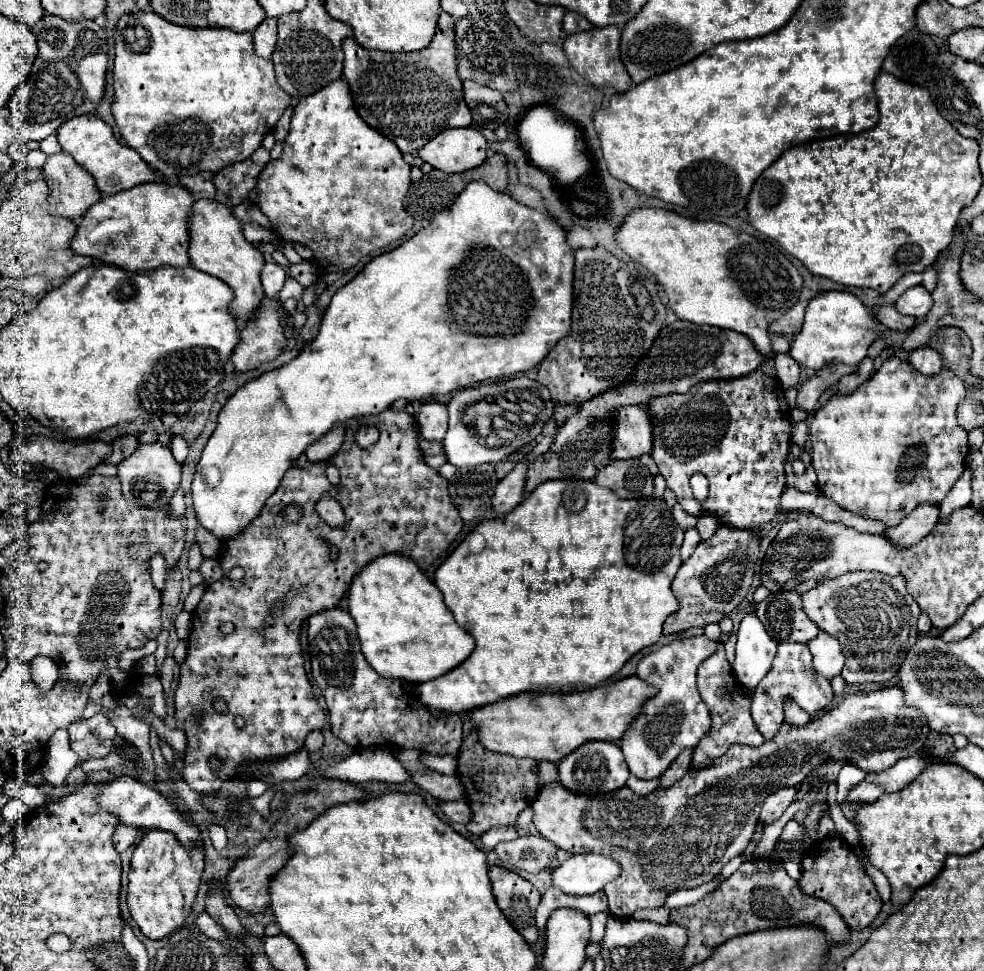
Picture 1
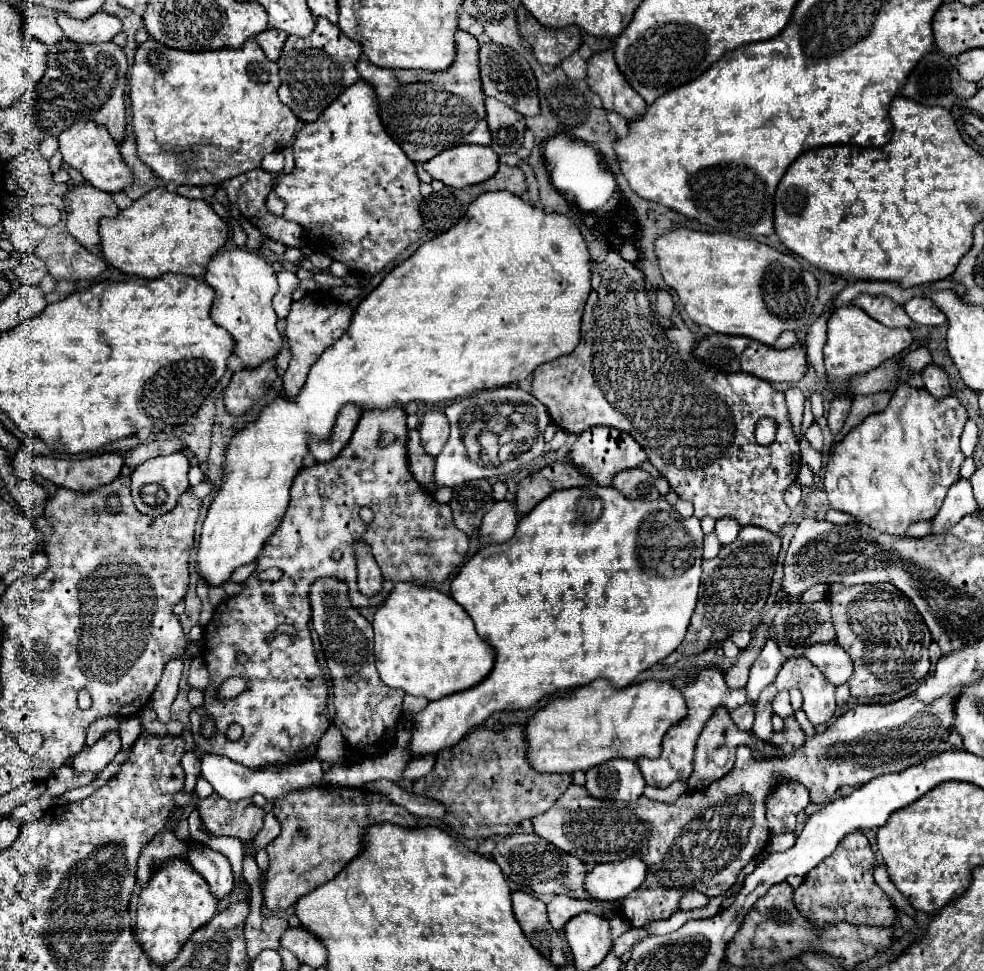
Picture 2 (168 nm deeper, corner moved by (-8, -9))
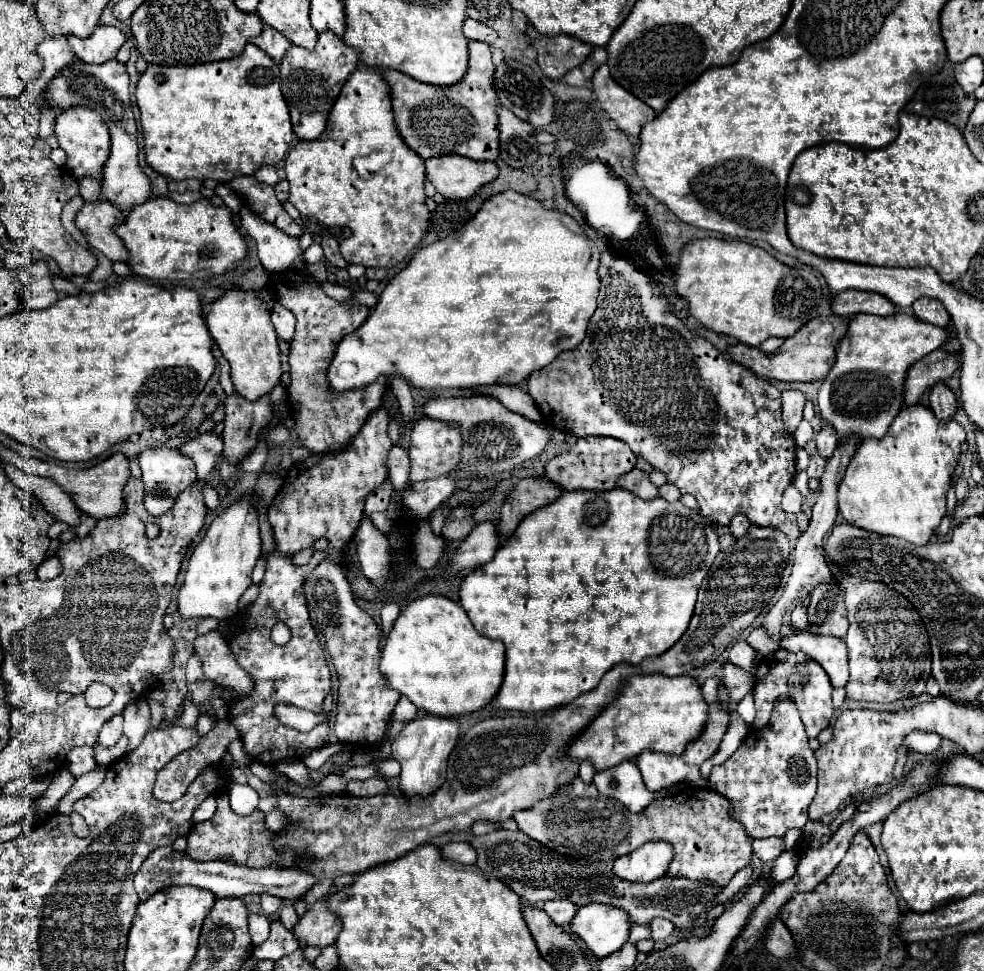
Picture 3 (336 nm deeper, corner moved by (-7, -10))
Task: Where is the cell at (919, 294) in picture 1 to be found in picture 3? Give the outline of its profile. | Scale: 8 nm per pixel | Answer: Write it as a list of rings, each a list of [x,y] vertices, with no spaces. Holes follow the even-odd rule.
[[[923,296],[911,308],[913,308],[913,314],[927,324],[935,324],[935,326],[943,326],[943,328],[949,324],[949,312],[943,304],[939,304],[939,300]]]

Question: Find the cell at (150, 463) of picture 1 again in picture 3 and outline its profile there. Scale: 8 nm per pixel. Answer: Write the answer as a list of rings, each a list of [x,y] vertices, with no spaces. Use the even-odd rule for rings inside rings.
[[[167,446],[141,450],[139,468],[143,472],[143,482],[145,482],[145,508],[153,516],[159,516],[159,514],[171,510],[179,492],[183,492],[187,486],[191,486],[197,480],[193,460],[187,458],[185,454],[181,454],[179,450],[173,450]]]

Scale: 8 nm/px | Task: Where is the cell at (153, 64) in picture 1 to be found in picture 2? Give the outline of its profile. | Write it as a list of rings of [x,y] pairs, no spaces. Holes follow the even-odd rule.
[[[148,39],[142,45],[138,45],[136,55],[134,55],[134,65],[130,69],[130,107],[132,107],[132,129],[136,135],[136,149],[138,157],[164,181],[172,181],[176,185],[220,185],[226,179],[232,179],[236,175],[242,175],[246,171],[258,169],[262,165],[262,159],[272,153],[272,151],[282,151],[296,133],[298,117],[290,107],[280,103],[278,99],[278,87],[280,87],[280,77],[278,77],[278,65],[270,61],[256,39],[248,39],[244,47],[240,49],[216,49],[216,51],[182,51],[182,49],[170,49],[162,45],[156,39]]]

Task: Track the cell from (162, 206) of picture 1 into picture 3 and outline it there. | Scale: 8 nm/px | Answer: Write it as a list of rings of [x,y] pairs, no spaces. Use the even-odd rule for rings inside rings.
[[[151,198],[147,204],[133,208],[127,216],[127,222],[117,226],[115,232],[125,240],[125,246],[131,252],[131,260],[127,264],[135,274],[149,280],[203,280],[205,276],[235,270],[247,256],[247,244],[239,232],[239,226],[233,222],[233,212],[227,206],[213,206],[209,200],[177,204],[171,198]]]

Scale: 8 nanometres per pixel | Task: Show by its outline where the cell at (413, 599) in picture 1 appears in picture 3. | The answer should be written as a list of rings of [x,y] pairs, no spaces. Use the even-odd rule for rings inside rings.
[[[431,594],[413,600],[401,610],[381,656],[381,672],[387,686],[407,696],[417,708],[433,716],[459,718],[483,710],[497,696],[505,674],[505,646],[479,634],[457,602]]]

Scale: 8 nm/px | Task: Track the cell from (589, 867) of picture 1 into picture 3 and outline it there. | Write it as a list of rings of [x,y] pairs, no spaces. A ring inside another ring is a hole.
[[[655,840],[639,846],[631,854],[625,854],[615,860],[615,874],[629,882],[651,882],[665,876],[675,850],[669,842]]]

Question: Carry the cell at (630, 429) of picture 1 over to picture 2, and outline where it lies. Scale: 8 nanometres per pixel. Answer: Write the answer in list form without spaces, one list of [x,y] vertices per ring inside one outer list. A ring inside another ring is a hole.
[[[590,427],[588,431],[584,431],[578,441],[572,445],[570,449],[570,459],[578,465],[584,467],[584,471],[588,471],[588,475],[592,475],[592,479],[598,485],[610,485],[612,477],[616,473],[620,473],[622,469],[632,469],[632,467],[642,467],[644,461],[648,461],[646,451],[632,439],[632,435],[628,435],[626,431],[620,429],[612,429],[612,427]]]

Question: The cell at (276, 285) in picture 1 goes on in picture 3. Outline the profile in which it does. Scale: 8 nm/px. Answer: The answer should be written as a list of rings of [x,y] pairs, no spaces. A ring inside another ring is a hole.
[[[275,302],[275,308],[271,312],[271,322],[273,322],[273,328],[275,328],[279,340],[283,340],[283,342],[291,342],[293,340],[295,316],[287,308],[283,308],[279,302]]]

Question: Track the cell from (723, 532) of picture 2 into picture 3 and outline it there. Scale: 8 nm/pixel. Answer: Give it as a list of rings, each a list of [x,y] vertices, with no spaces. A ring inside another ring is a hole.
[[[737,514],[737,516],[731,520],[731,524],[729,524],[729,532],[731,532],[735,538],[741,538],[741,536],[747,532],[749,526],[751,526],[749,518],[743,516],[743,514]]]

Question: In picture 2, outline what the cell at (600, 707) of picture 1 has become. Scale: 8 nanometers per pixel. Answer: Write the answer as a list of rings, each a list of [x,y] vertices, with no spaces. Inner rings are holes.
[[[594,681],[588,687],[576,689],[566,699],[554,699],[544,709],[536,711],[534,717],[524,725],[524,739],[528,743],[528,765],[536,771],[546,773],[574,773],[588,771],[590,767],[604,763],[608,759],[624,757],[636,761],[640,757],[660,755],[660,743],[668,727],[686,715],[686,703],[680,691],[672,687],[670,681],[642,681],[628,685],[624,689],[612,689],[610,683]]]

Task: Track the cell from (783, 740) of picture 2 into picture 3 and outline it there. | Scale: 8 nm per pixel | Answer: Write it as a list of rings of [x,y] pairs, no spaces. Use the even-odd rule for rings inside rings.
[[[781,700],[763,730],[749,732],[745,742],[725,764],[713,766],[709,776],[709,788],[729,800],[731,816],[743,824],[745,832],[751,838],[783,838],[787,830],[803,828],[807,824],[807,808],[813,802],[817,790],[817,760],[809,746],[809,738],[805,734],[797,706],[791,700]]]

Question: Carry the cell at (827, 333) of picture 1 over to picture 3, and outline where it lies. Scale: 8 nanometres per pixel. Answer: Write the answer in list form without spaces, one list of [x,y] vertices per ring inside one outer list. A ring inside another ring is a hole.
[[[895,312],[891,316],[855,314],[849,320],[849,330],[837,346],[837,360],[821,384],[817,406],[823,426],[831,426],[837,432],[839,444],[849,436],[883,438],[905,406],[905,378],[907,370],[943,346],[949,338],[945,328],[919,322],[913,314]]]

